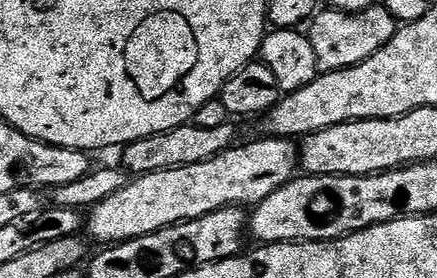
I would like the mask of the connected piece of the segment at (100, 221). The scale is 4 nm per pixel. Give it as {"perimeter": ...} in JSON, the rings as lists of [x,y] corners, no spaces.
{"perimeter":[[[265,138],[269,140],[253,140],[250,144],[244,142],[229,148],[223,154],[207,162],[199,162],[195,166],[183,166],[175,170],[163,170],[152,172],[146,176],[138,176],[130,179],[123,186],[123,190],[117,190],[111,194],[111,198],[103,198],[91,209],[87,216],[88,235],[98,240],[98,245],[112,246],[122,244],[125,240],[134,240],[140,236],[146,236],[152,232],[158,232],[172,224],[182,224],[184,220],[198,220],[215,210],[224,208],[236,208],[238,206],[256,206],[263,202],[275,190],[279,190],[284,184],[294,179],[299,168],[299,152],[293,148],[288,139]]]}

